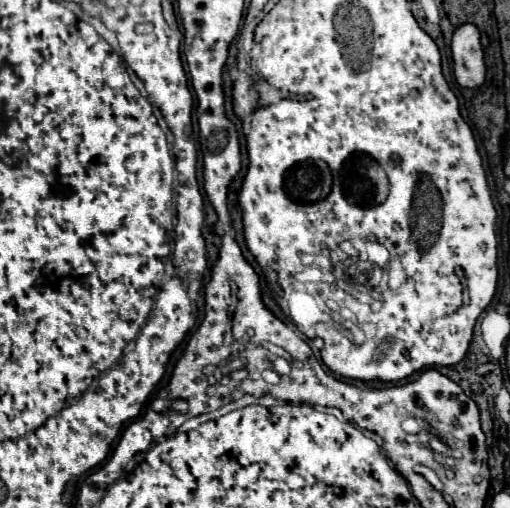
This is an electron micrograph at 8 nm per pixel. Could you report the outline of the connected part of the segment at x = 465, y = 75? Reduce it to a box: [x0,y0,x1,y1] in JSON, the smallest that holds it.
[452,23,486,87]

